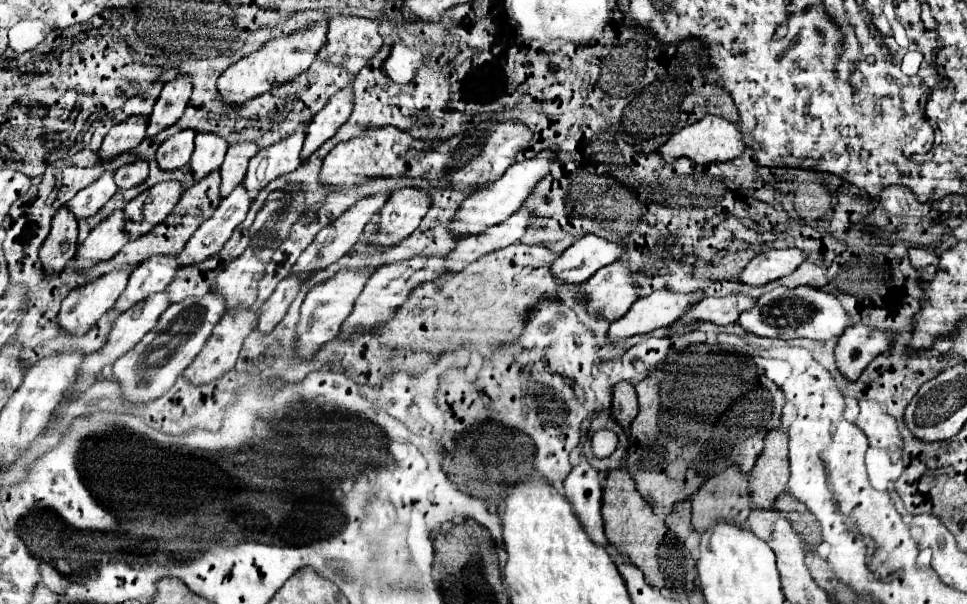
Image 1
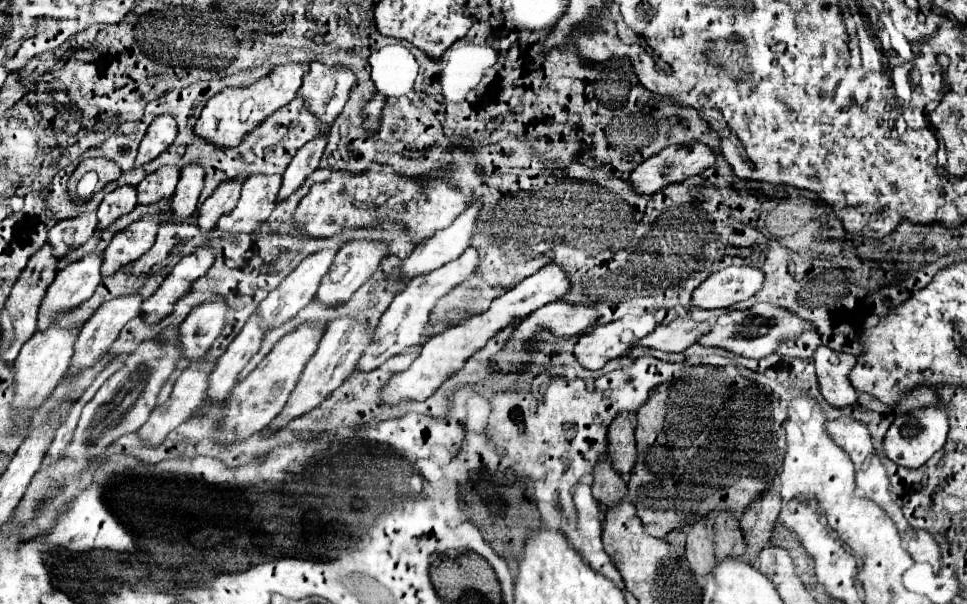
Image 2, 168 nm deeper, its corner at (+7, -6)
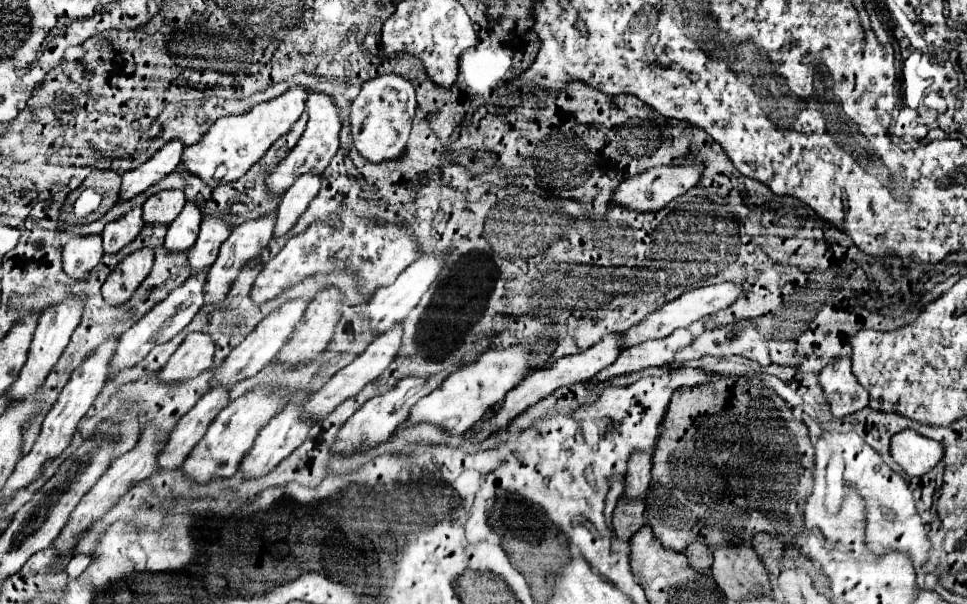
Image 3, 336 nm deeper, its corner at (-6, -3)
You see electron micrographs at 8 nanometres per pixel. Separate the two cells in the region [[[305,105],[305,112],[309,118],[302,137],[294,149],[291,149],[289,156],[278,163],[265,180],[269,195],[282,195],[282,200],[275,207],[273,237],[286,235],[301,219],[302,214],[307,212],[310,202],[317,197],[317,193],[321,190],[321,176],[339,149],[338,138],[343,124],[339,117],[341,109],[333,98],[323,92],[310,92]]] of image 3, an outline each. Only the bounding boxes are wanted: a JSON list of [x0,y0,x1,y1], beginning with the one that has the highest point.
[[265,92,342,196],[273,173,321,237]]

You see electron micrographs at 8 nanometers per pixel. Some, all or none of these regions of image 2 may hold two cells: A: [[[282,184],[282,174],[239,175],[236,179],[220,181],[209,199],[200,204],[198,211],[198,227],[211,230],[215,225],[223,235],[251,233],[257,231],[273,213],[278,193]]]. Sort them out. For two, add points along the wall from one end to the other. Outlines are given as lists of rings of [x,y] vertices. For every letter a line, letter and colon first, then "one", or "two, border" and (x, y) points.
A: two, border (246, 177), (236, 204), (216, 222), (217, 224)

